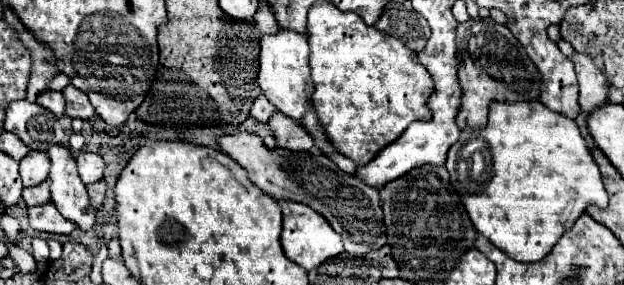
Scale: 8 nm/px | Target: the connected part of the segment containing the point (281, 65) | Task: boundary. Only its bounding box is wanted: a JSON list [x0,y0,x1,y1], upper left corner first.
[259,28,357,174]

